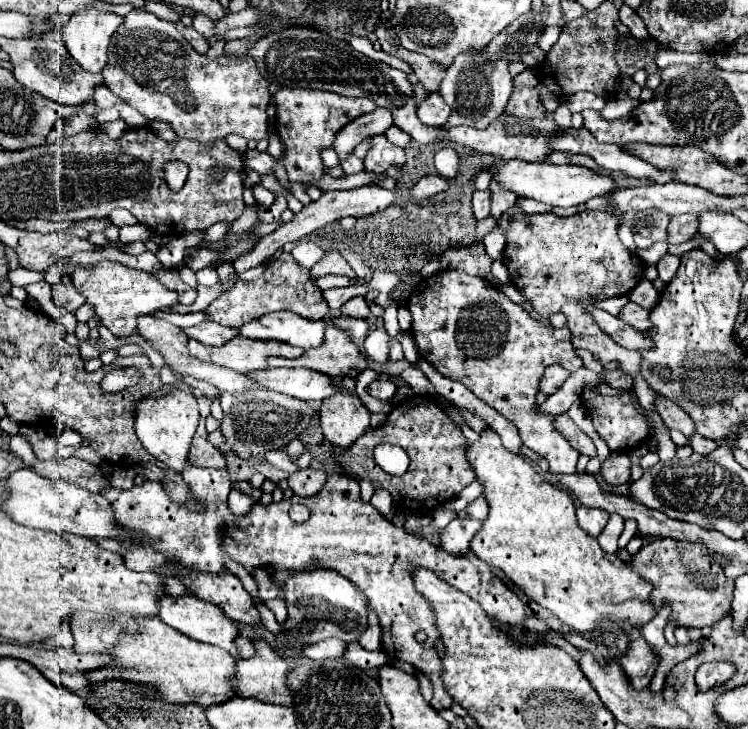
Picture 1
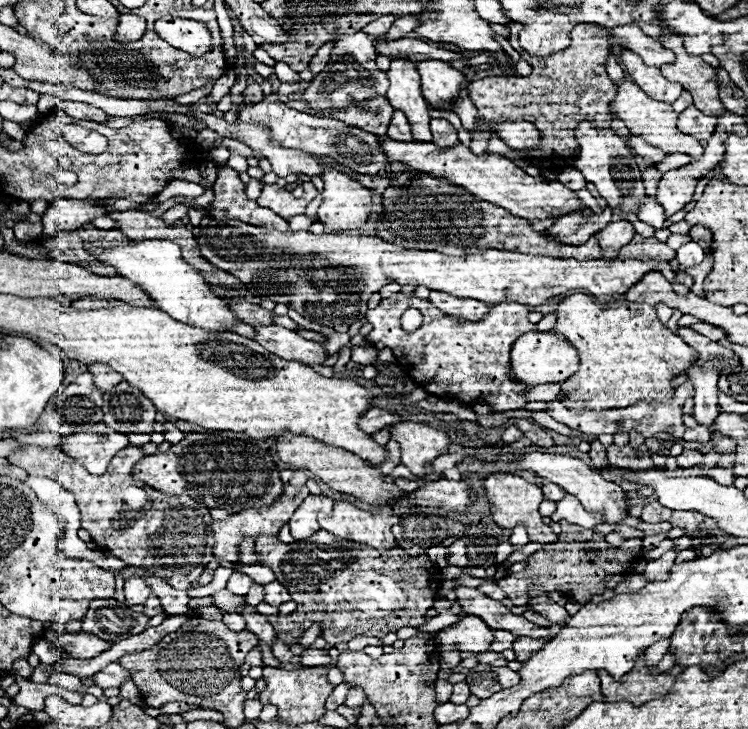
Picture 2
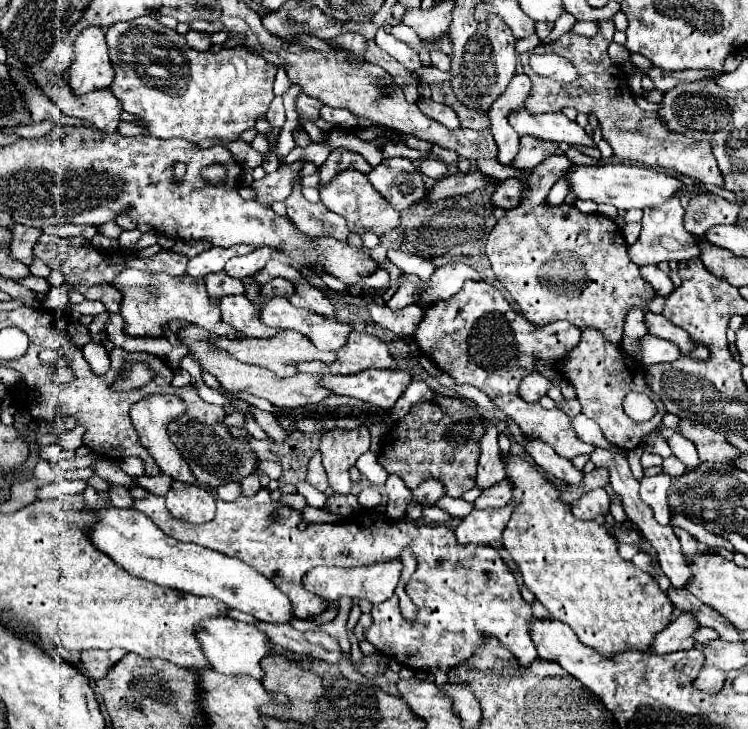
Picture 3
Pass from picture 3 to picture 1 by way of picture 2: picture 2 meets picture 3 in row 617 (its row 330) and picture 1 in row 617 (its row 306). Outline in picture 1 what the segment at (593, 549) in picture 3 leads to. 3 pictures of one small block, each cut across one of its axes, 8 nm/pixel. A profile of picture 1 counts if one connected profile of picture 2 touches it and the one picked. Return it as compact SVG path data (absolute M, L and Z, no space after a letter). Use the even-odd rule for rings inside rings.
M486 430L480 434L476 446L468 446L468 460L476 470L476 476L484 484L484 498L490 506L490 516L480 528L480 532L472 538L472 552L484 560L486 564L502 570L510 582L514 582L530 600L538 602L542 608L550 610L556 618L560 618L566 626L570 626L578 634L592 634L598 628L598 622L604 618L628 622L632 628L640 630L654 618L652 608L652 584L640 578L638 572L632 572L624 560L616 554L608 554L600 548L594 536L588 536L576 522L576 508L570 494L562 488L552 486L542 478L536 468L524 460L524 456L516 456L508 452L500 436L494 430Z

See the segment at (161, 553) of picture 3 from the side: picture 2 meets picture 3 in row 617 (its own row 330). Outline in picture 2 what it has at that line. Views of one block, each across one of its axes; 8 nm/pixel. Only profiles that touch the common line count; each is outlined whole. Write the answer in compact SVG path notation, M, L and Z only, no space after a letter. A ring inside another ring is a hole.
M270 324L254 328L254 342L260 342L268 352L302 364L324 364L328 360L326 350L318 342L304 340L298 332Z

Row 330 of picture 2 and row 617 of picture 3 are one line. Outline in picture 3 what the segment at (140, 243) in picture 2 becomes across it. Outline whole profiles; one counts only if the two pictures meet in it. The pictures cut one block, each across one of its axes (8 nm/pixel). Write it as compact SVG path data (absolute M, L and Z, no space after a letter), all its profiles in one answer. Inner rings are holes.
M226 616L206 618L200 624L198 640L202 644L206 658L212 662L216 672L226 674L226 676L252 676L256 680L262 680L264 670L260 668L260 660L272 652L272 642L254 624L244 624Z

